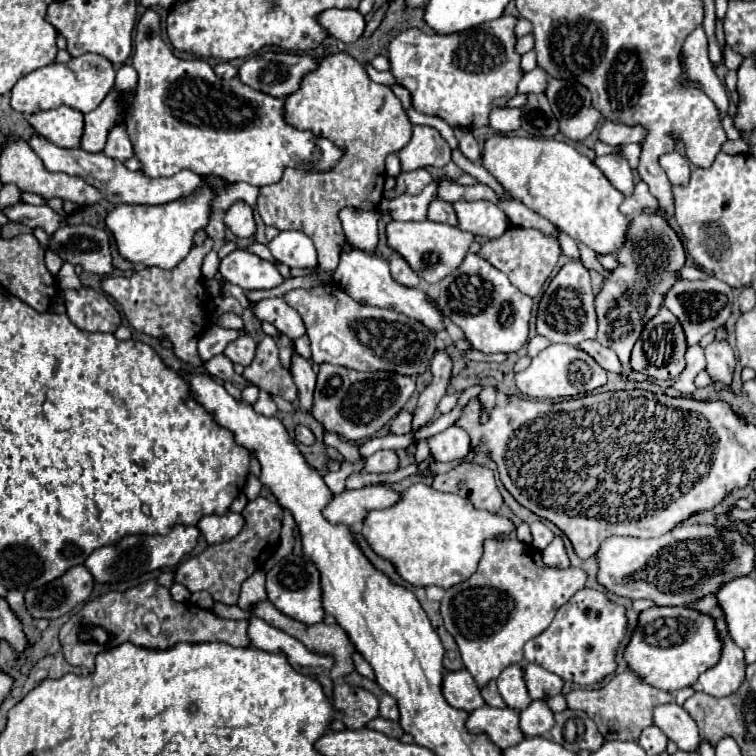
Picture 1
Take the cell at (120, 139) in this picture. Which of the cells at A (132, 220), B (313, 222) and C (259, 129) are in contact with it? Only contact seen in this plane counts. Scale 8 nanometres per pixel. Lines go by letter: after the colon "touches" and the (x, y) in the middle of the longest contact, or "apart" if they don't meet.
A: apart
B: apart
C: touches (129, 140)

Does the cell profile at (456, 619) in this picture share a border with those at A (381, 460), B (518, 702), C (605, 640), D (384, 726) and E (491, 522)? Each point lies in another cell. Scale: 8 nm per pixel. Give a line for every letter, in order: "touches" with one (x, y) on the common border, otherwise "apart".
A: apart
B: touches (507, 666)
C: touches (550, 623)
D: apart
E: touches (479, 561)

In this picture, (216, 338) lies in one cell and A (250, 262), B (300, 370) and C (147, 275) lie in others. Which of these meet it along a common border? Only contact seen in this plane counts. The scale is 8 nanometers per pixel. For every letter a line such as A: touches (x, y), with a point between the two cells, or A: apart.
A: apart
B: apart
C: touches (198, 341)

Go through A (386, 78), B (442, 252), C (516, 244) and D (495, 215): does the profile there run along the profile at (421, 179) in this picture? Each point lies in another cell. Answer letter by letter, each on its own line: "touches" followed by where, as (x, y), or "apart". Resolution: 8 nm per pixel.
A: apart
B: apart
C: apart
D: apart

